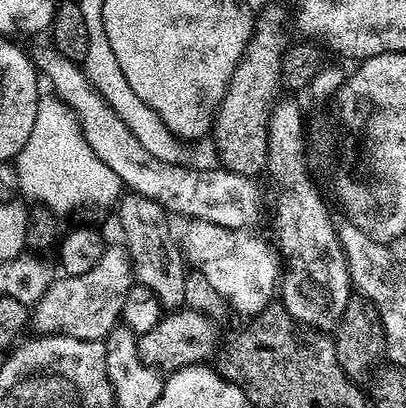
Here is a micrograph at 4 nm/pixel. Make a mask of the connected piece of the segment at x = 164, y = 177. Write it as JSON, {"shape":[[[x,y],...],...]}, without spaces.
{"shape":[[[52,52],[52,54],[46,55],[41,62],[38,62],[38,66],[42,71],[43,77],[45,74],[52,81],[52,86],[56,89],[53,90],[55,95],[63,99],[75,111],[76,118],[80,121],[80,130],[83,131],[84,139],[90,144],[92,151],[119,176],[121,183],[131,193],[140,194],[144,198],[154,200],[159,206],[164,207],[169,215],[176,216],[176,214],[181,214],[184,220],[209,222],[210,224],[225,226],[231,230],[242,230],[250,226],[249,223],[256,216],[256,190],[252,187],[254,185],[253,179],[223,168],[191,170],[185,166],[166,164],[162,160],[150,156],[150,152],[146,152],[146,148],[142,148],[142,144],[138,144],[138,140],[126,128],[126,124],[122,124],[118,114],[106,104],[106,100],[102,100],[102,96],[88,83],[88,77],[85,76],[83,69],[77,63],[66,55]]]}

